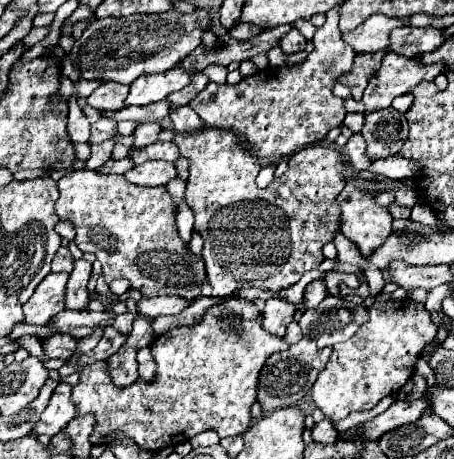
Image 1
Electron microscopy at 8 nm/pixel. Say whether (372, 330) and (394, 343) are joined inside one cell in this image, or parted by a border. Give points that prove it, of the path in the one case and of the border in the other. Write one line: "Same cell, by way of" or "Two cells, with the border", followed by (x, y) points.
Same cell, by way of (383, 332)

